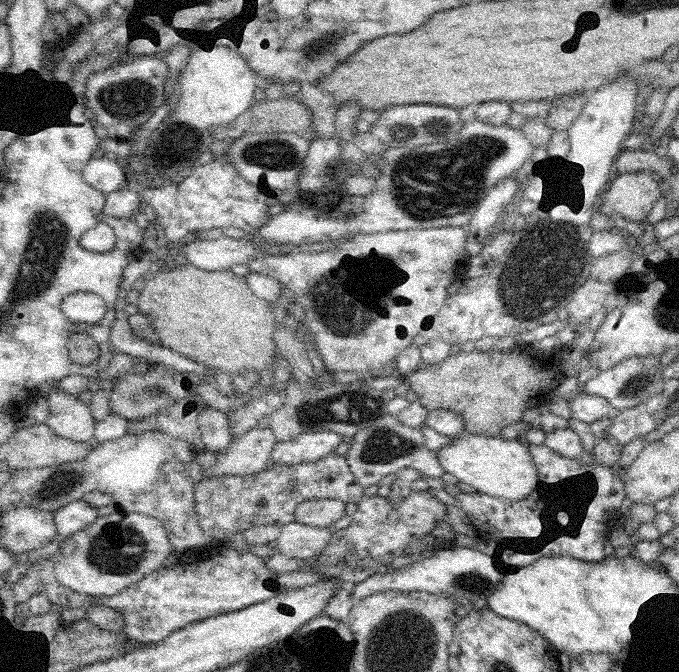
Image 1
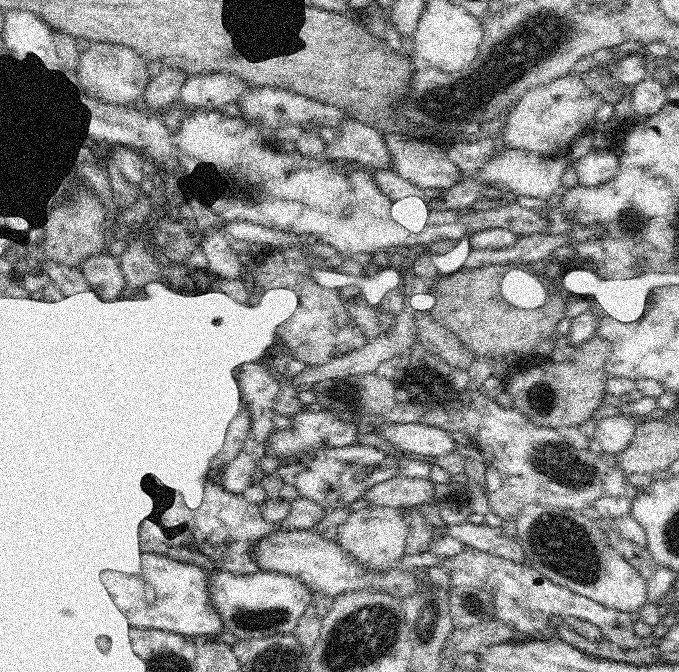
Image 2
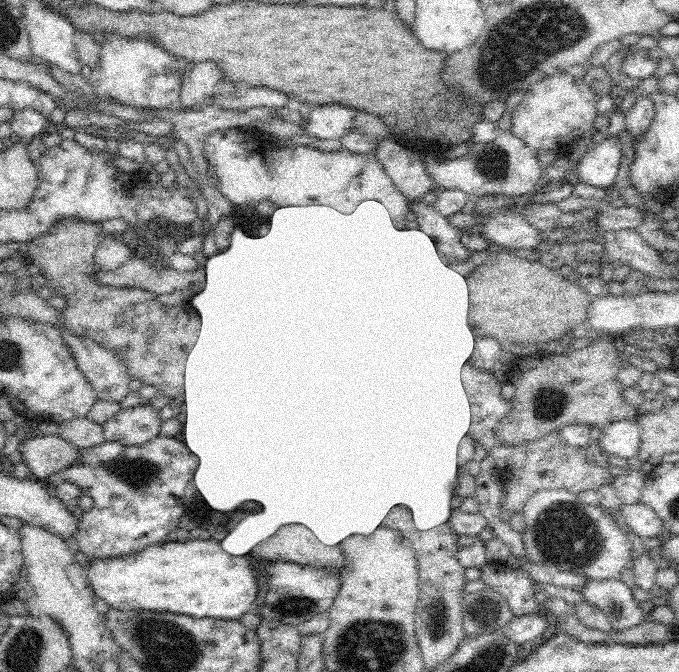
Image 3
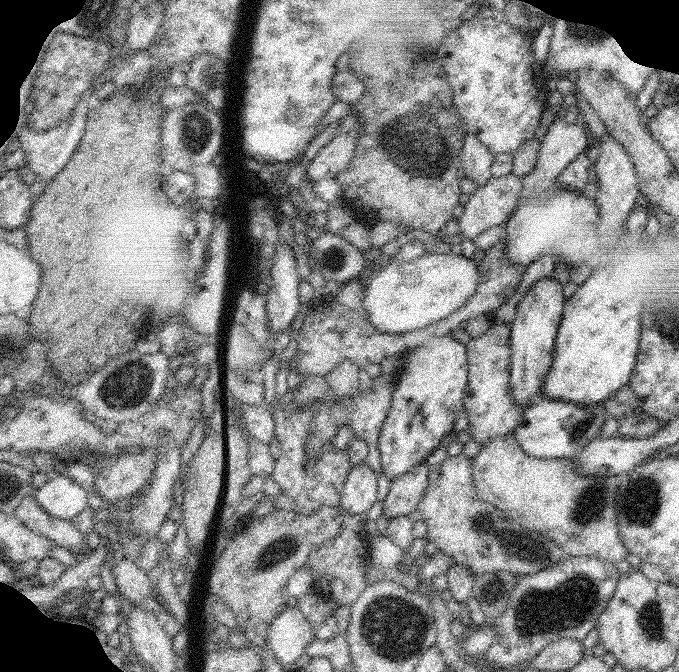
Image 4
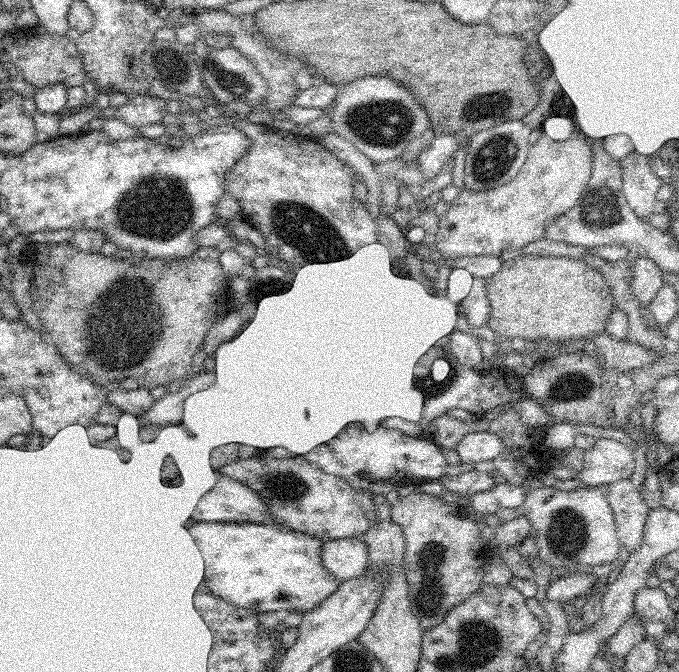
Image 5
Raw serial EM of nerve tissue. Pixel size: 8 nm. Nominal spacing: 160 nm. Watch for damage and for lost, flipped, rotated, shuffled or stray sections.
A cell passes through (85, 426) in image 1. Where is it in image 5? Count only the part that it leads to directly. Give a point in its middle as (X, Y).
(608, 462)

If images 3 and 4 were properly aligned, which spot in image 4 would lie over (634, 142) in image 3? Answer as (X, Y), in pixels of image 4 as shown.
(46, 508)

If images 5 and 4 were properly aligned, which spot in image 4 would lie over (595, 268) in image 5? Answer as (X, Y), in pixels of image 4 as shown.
(179, 547)

